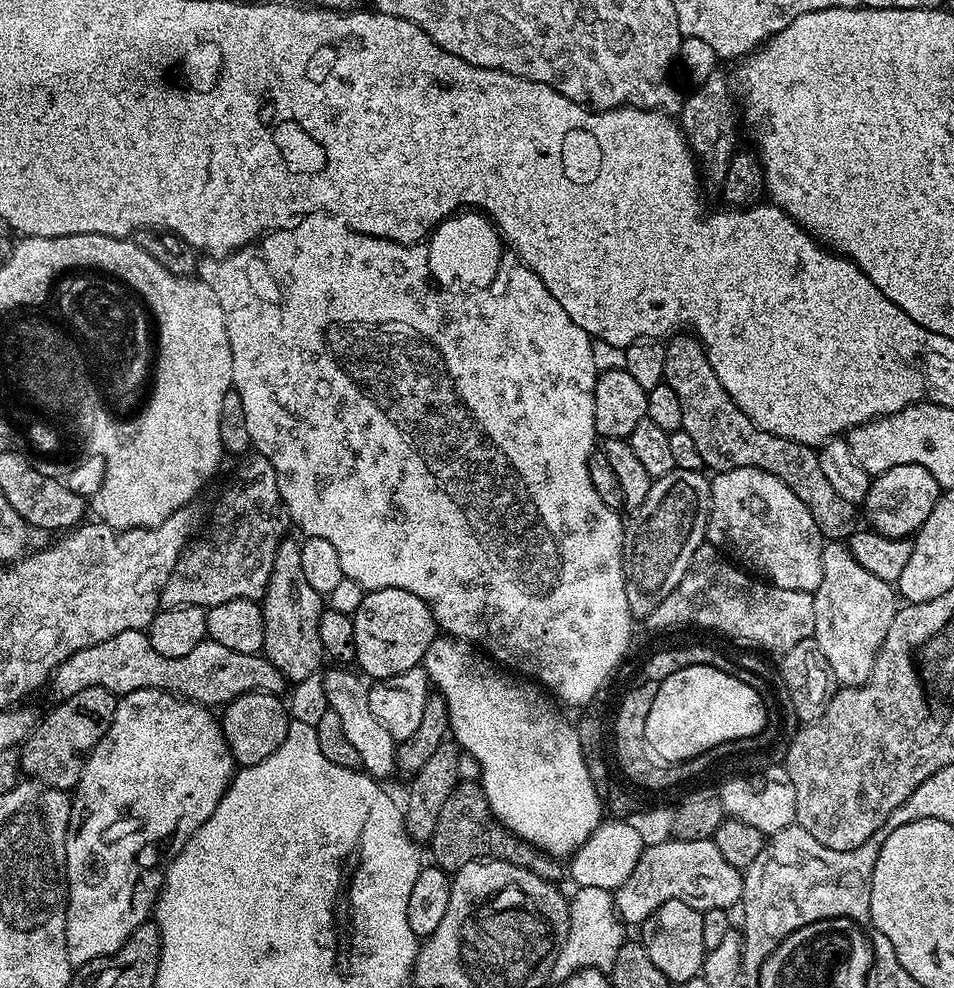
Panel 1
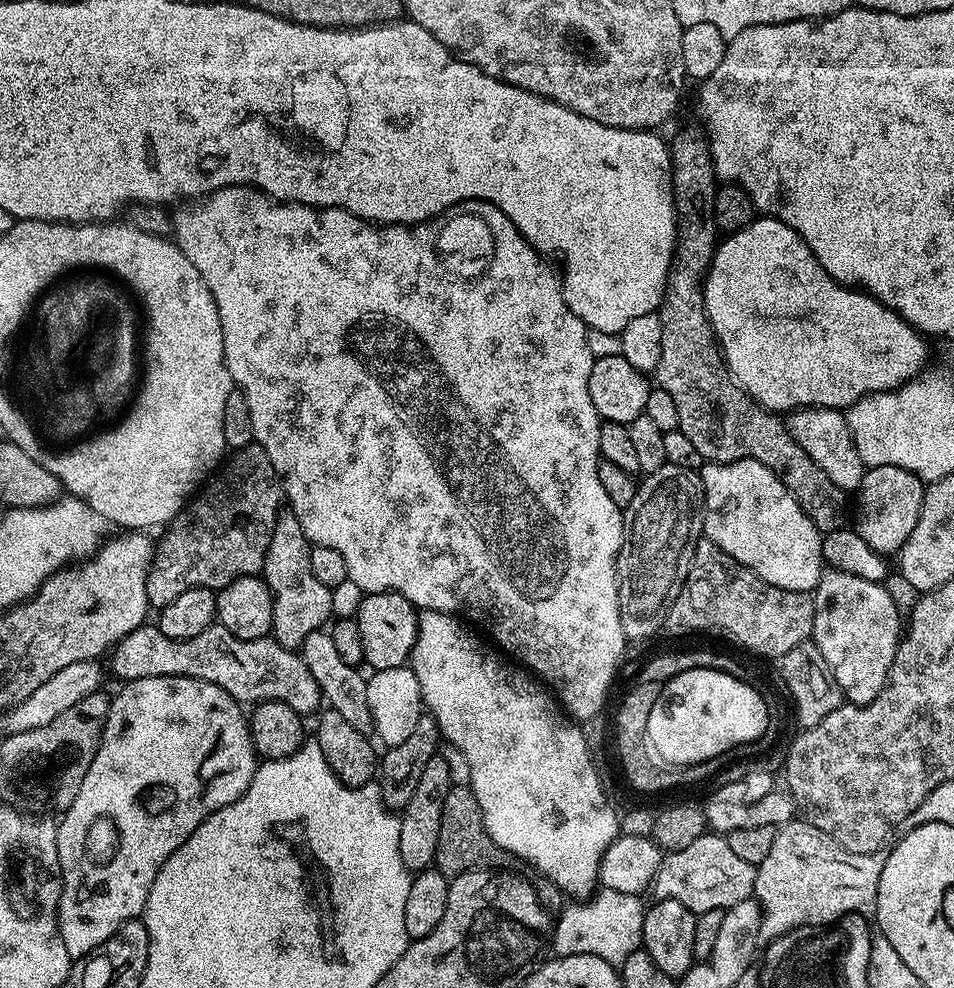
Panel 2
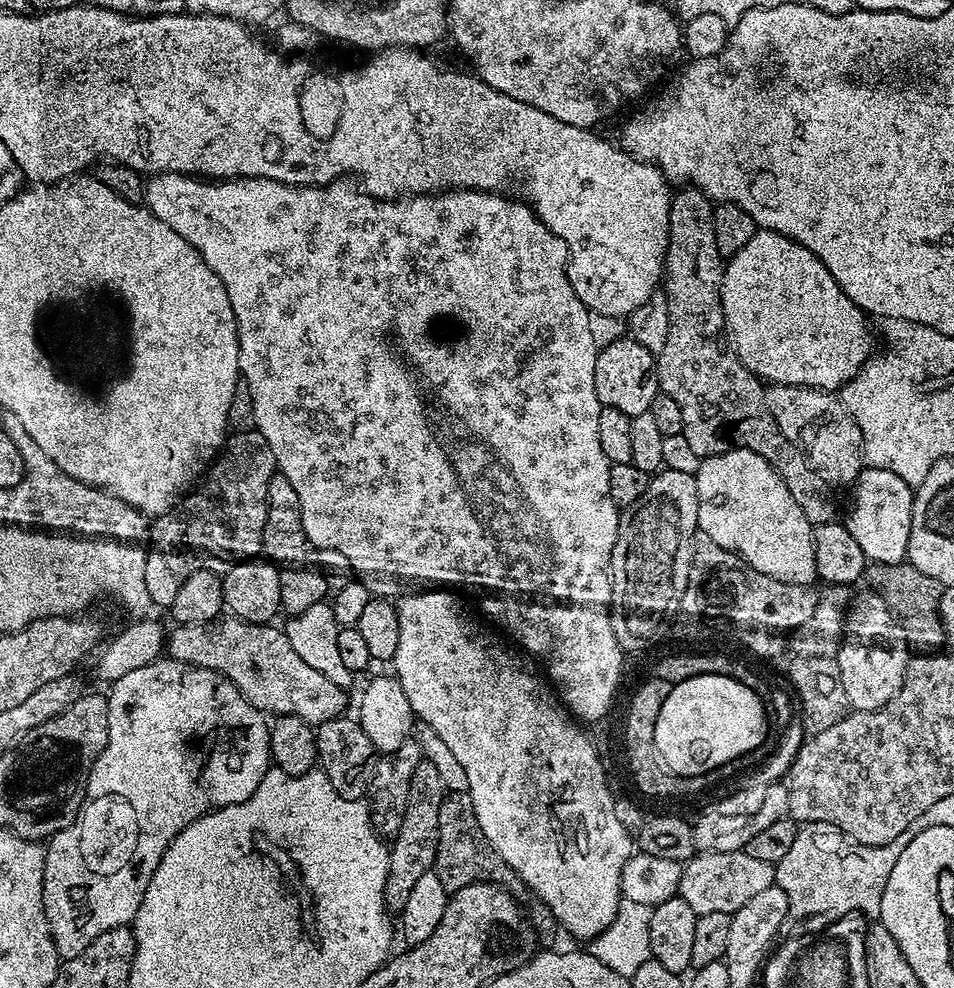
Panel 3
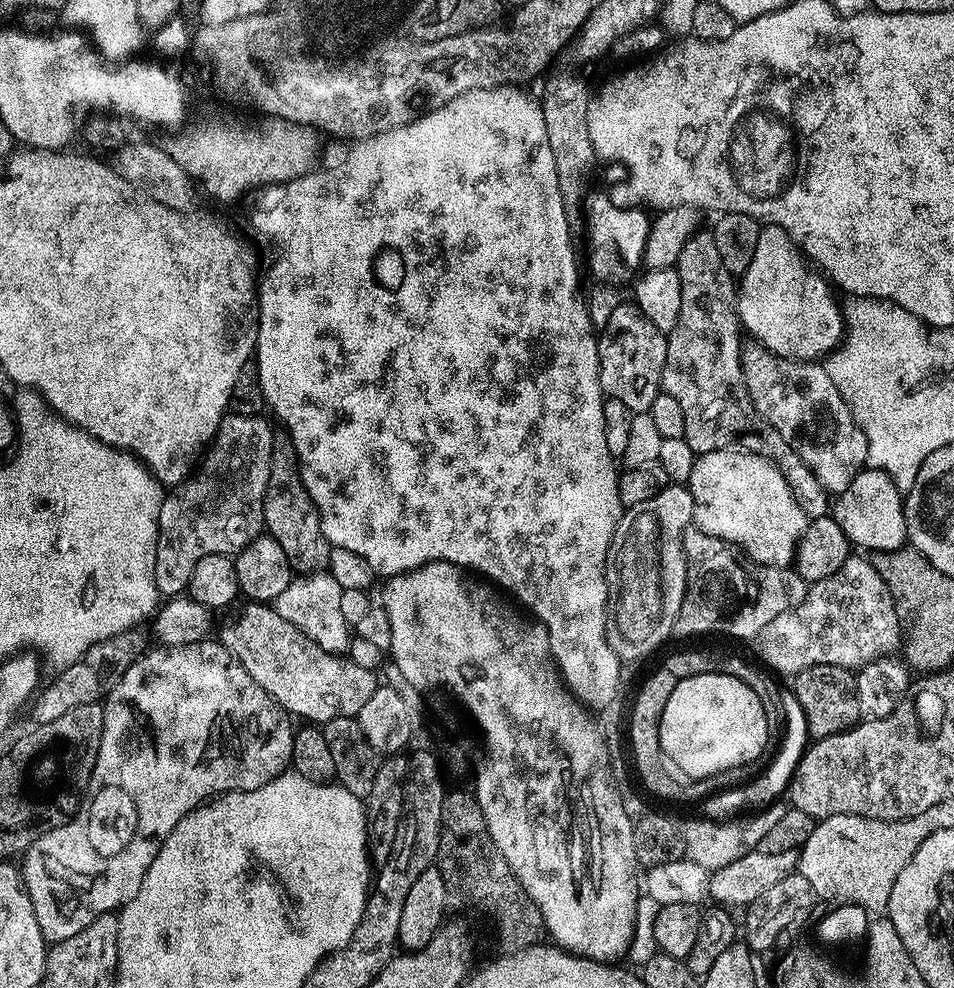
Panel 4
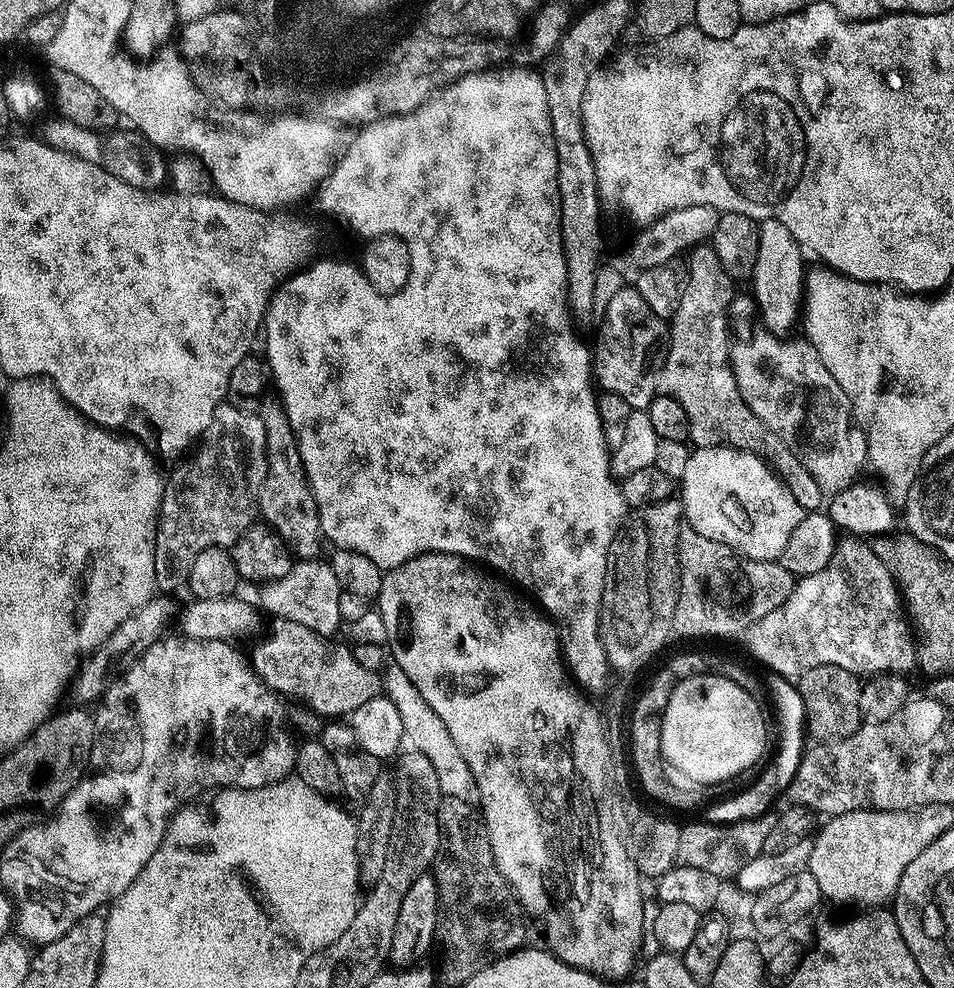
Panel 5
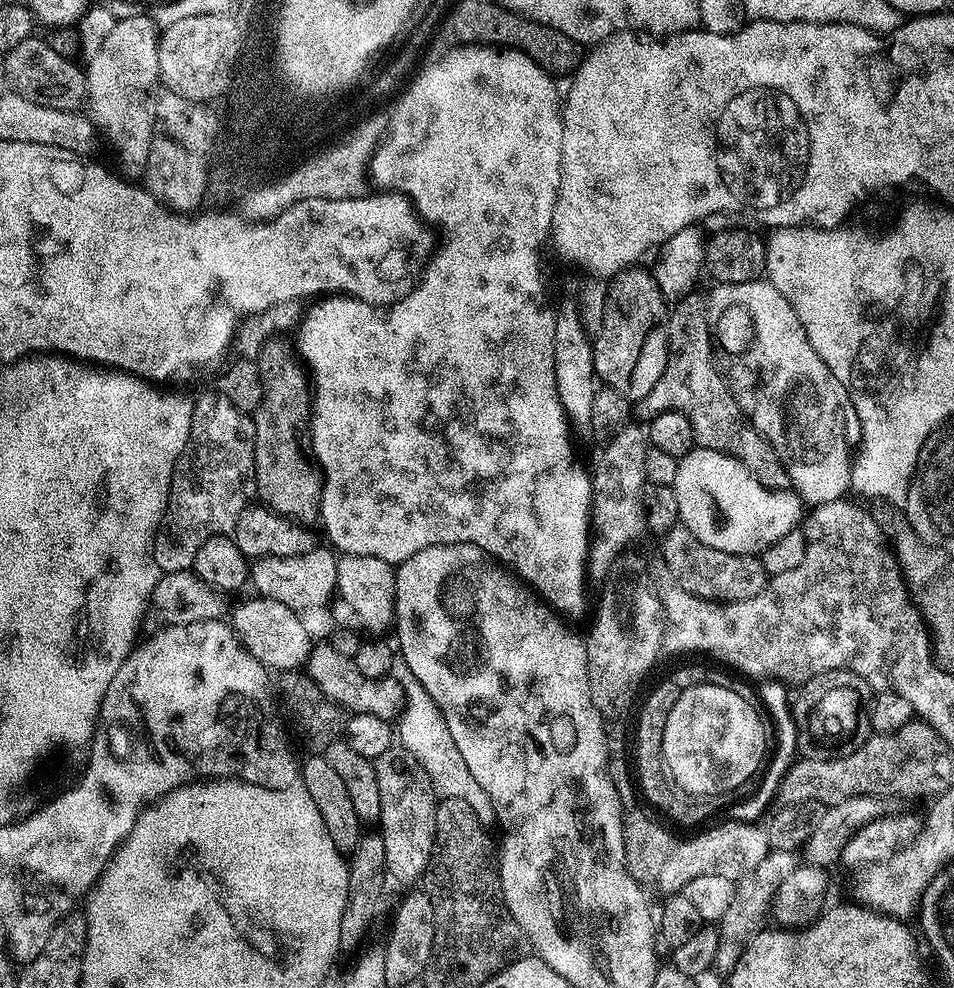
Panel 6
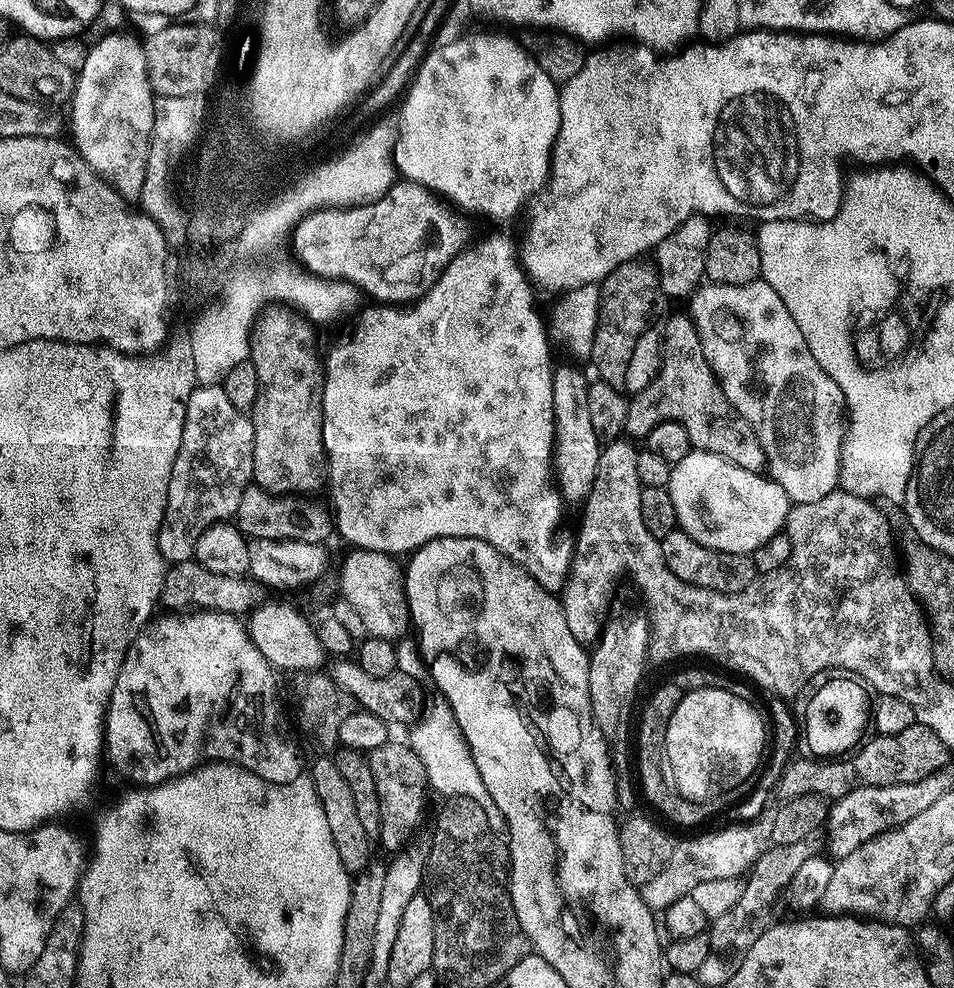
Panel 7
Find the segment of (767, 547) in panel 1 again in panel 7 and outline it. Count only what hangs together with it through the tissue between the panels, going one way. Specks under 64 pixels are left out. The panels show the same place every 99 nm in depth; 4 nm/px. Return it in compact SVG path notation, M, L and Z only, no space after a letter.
M693 450L682 458L682 462L671 465L672 473L666 485L670 494L670 502L674 502L676 523L679 531L690 534L694 542L702 542L702 546L710 546L714 550L722 550L730 554L748 556L767 542L772 542L776 531L785 527L788 519L790 501L775 480L759 472L742 470L742 466L730 463L718 454L710 454Z

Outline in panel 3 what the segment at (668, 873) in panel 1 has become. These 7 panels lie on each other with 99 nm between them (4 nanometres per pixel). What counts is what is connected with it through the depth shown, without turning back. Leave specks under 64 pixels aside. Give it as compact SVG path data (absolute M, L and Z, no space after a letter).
M743 850L739 852L700 852L693 855L692 859L683 865L684 873L680 879L680 891L678 895L686 902L690 902L690 910L694 910L697 916L702 914L718 914L719 912L737 912L754 894L766 890L775 881L775 867L768 866L763 869L763 880L760 876L748 876L748 867L753 863L750 854Z

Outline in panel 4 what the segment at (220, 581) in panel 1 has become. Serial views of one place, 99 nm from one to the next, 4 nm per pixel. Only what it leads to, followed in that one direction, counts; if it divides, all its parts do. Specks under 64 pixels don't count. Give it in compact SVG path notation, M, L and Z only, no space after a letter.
M225 415L218 426L216 436L208 445L198 464L198 471L189 475L183 484L177 484L160 502L160 517L156 520L156 557L152 578L156 583L157 593L164 598L176 598L188 587L188 579L196 563L204 556L235 557L251 540L265 531L264 495L266 482L270 482L272 465L272 432L259 415Z

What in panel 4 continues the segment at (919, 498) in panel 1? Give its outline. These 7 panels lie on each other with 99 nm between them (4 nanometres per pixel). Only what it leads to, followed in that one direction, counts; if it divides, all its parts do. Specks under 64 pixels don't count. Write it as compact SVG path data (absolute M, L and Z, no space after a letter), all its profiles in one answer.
M863 467L834 500L834 519L846 534L849 545L873 552L895 552L905 547L908 531L904 521L904 496L885 472Z

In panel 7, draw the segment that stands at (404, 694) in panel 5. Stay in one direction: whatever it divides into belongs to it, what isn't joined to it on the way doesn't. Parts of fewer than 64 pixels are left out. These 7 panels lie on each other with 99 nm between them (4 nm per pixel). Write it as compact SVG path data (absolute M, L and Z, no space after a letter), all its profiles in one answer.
M437 695L435 699L433 704L431 701L427 712L410 728L410 747L422 762L427 783L441 792L441 797L465 796L472 799L485 812L486 822L490 822L490 830L494 830L498 837L507 837L508 819L504 817L502 810L498 810L494 798L490 796L490 790L486 790L486 782L482 782L482 774L478 774L478 766L474 766L474 758L460 732L450 702L442 695Z

